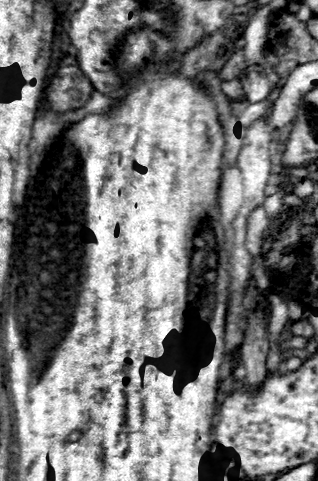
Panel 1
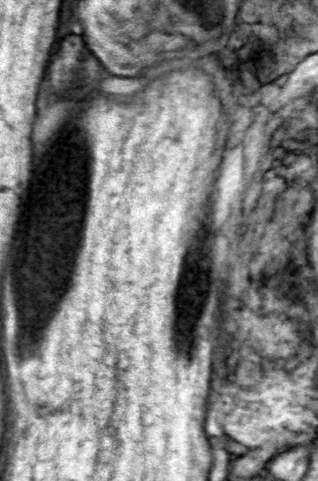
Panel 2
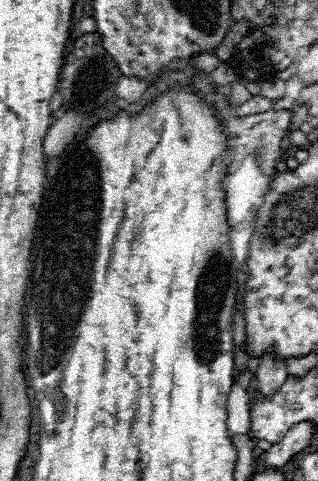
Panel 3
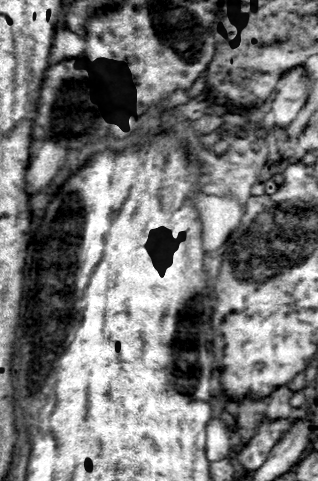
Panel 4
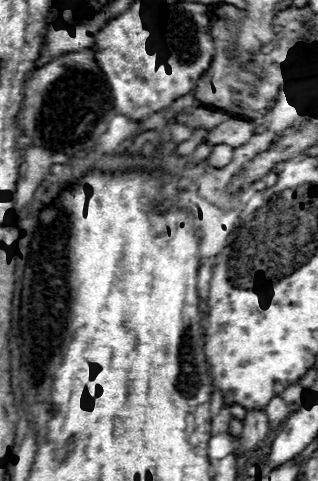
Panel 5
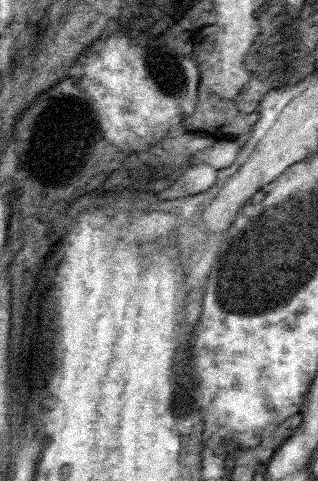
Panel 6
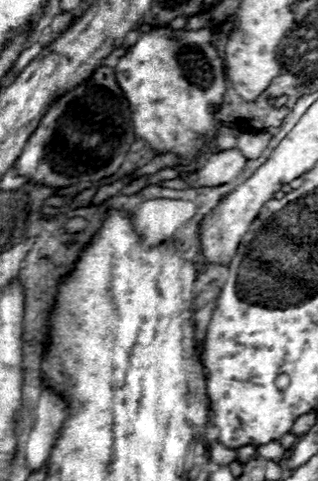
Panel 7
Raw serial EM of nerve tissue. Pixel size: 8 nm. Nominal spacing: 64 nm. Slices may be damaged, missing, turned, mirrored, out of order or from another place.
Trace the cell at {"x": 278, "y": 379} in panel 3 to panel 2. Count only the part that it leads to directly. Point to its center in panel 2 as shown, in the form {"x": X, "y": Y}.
{"x": 249, "y": 373}

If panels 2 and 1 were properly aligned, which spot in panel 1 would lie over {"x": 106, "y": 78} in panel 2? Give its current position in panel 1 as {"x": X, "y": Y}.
{"x": 97, "y": 100}

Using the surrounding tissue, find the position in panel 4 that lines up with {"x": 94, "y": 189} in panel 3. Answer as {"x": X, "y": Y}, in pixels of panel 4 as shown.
{"x": 79, "y": 211}

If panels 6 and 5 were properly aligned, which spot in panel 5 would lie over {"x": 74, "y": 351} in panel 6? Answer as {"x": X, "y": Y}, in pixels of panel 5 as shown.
{"x": 85, "y": 322}

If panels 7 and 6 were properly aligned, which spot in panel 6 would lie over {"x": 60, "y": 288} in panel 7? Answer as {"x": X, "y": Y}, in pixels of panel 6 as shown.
{"x": 41, "y": 303}

